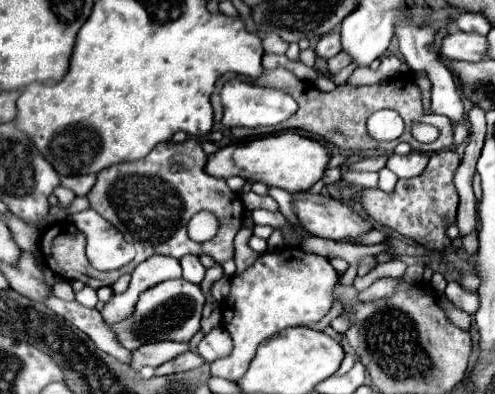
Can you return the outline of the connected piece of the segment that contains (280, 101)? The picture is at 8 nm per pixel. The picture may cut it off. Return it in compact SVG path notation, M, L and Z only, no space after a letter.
M231 80L223 86L221 102L225 108L225 114L221 120L223 126L247 126L247 128L275 126L297 112L297 102L285 92L279 92L275 88L259 88L259 86L241 82L241 80Z

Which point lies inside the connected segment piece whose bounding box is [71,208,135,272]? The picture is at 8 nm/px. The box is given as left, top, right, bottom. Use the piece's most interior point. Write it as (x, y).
(107, 250)

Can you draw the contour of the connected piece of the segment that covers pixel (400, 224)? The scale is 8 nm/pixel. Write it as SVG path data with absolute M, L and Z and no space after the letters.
M447 148L447 150L435 152L431 154L423 174L419 174L417 178L399 180L391 194L379 188L363 190L361 204L375 222L391 230L397 230L401 236L413 238L415 242L423 244L429 250L441 250L451 244L451 240L445 236L445 228L455 222L455 212L459 204L459 196L453 184L457 166L459 166L459 156L455 150Z

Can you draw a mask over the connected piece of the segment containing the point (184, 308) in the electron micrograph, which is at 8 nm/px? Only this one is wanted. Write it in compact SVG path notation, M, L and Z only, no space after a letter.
M183 278L165 280L165 282L145 290L137 300L135 312L127 320L111 324L109 330L117 336L121 346L127 350L137 350L143 344L161 342L161 340L189 342L199 332L203 306L205 306L205 298L197 284L191 284Z

